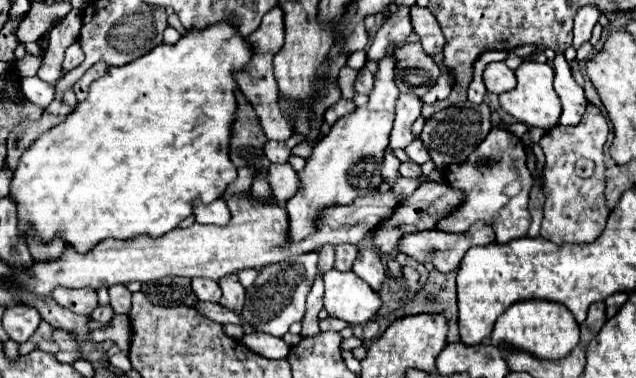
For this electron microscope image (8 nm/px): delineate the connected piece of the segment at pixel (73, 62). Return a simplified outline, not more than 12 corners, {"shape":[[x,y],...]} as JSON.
{"shape":[[80,42],[68,46],[62,64],[64,72],[76,68],[84,60]]}

